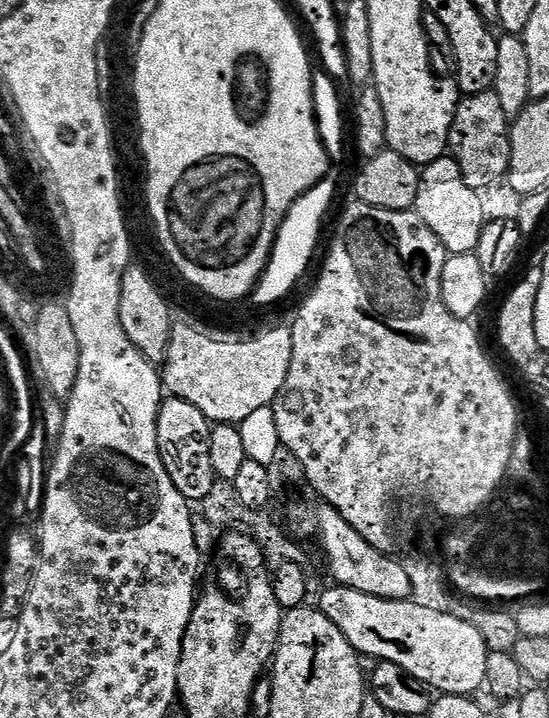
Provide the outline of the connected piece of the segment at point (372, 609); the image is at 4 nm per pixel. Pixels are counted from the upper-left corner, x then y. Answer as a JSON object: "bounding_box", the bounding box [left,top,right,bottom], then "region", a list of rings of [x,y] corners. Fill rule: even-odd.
{"bounding_box":[319,586,488,696],"region":[[[339,586],[325,587],[319,609],[330,622],[334,622],[334,626],[338,626],[338,630],[342,630],[359,655],[394,662],[402,666],[402,670],[410,670],[414,678],[437,693],[472,696],[484,688],[488,644],[482,634],[462,618],[426,610],[411,599],[374,598],[353,588]]]}

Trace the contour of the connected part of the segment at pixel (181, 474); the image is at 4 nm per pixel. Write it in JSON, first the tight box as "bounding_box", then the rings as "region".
{"bounding_box":[156,398,217,502],"region":[[[168,398],[160,405],[156,429],[158,450],[166,466],[166,474],[170,474],[170,482],[178,486],[178,494],[182,494],[189,502],[201,502],[217,481],[214,465],[210,460],[213,425],[206,414],[198,410],[198,406],[190,406],[190,402],[185,400]]]}

